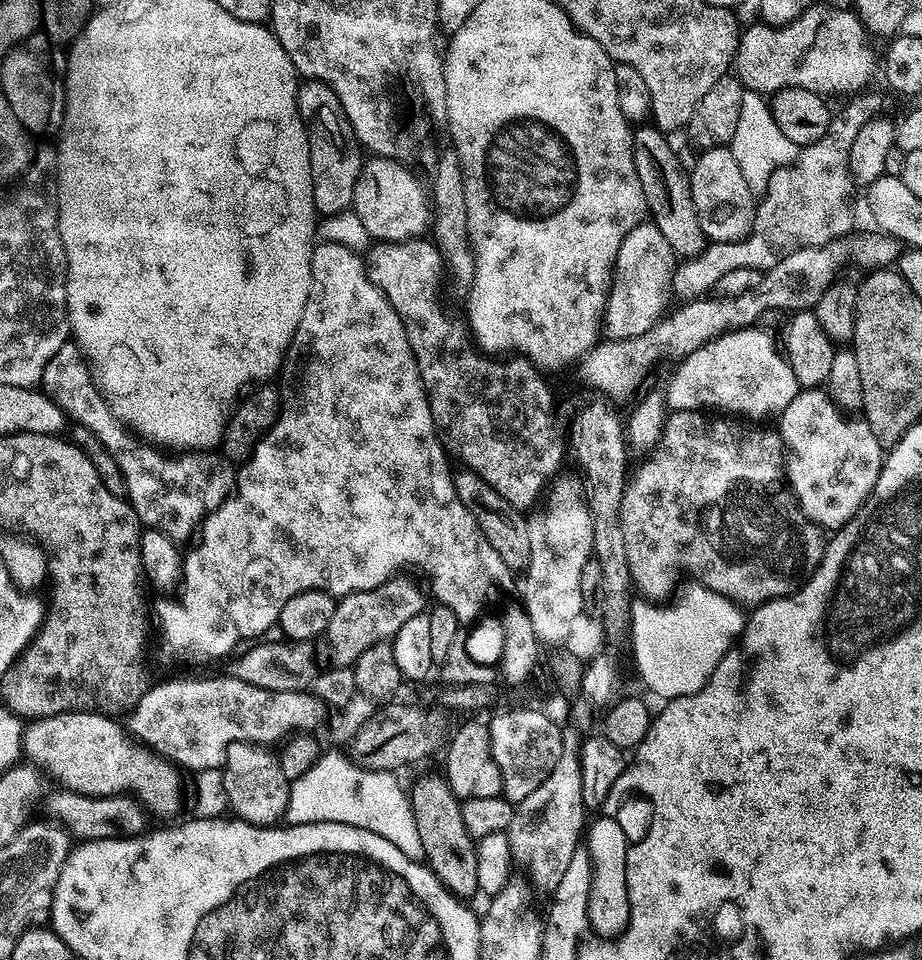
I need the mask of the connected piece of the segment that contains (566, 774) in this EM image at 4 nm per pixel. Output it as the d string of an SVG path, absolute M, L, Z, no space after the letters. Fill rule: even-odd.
M569 730L563 735L561 755L552 772L532 794L517 803L507 830L513 855L519 859L522 857L530 865L530 870L538 881L549 881L552 884L560 880L570 866L570 859L573 858L574 850L580 846L586 828L586 805L581 790L582 736Z

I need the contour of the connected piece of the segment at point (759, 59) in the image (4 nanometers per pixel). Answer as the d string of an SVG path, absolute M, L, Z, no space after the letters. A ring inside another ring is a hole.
M827 2L813 3L803 14L788 24L753 22L739 33L736 41L734 75L749 92L771 94L787 88L814 90L825 98L851 97L869 87L872 75L878 72L878 52L872 49L873 37L851 7L835 8Z

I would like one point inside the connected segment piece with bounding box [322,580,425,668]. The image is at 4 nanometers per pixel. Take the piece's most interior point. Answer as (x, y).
(362, 619)

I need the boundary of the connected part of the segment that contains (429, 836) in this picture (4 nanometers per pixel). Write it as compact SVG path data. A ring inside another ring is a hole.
M440 774L418 777L412 788L410 784L408 801L414 810L414 826L418 826L428 869L451 890L452 895L461 898L477 895L480 887L476 841L466 830L466 822L462 822L462 801L456 797L454 790L450 790L447 779Z

